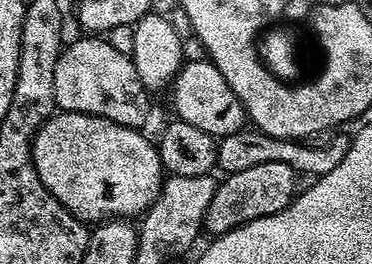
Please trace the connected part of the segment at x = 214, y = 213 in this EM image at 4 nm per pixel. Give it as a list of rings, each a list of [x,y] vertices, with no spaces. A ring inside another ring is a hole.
[[[261,163],[257,167],[249,167],[249,171],[224,176],[222,180],[215,186],[213,203],[209,203],[203,219],[204,230],[208,234],[211,232],[211,235],[228,233],[265,215],[277,215],[277,211],[281,211],[297,196],[297,174],[287,163]]]

